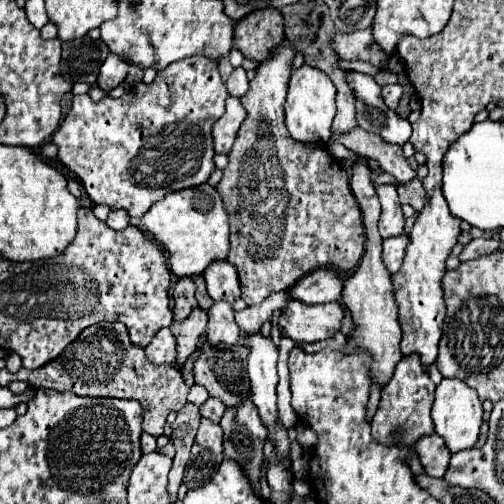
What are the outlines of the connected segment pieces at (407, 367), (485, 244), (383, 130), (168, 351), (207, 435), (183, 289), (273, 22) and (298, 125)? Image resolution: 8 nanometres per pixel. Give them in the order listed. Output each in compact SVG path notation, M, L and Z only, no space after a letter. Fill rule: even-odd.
M405 356L397 364L391 382L381 392L379 408L371 422L373 440L379 444L413 446L419 438L429 436L433 432L433 420L431 420L433 392L435 392L435 384L431 382L427 370L421 366L419 356Z
M475 238L463 248L459 258L461 258L461 262L467 262L467 260L473 260L479 256L487 256L499 248L501 248L501 242L495 238Z
M347 72L347 84L355 94L357 126L379 134L385 142L403 146L411 136L411 122L385 108L385 102L381 100L381 86L373 80L373 76Z
M161 328L151 344L145 348L147 360L153 364L173 364L175 360L175 340L169 328Z
M203 418L189 456L189 464L185 468L183 484L187 488L197 488L207 484L215 476L221 460L223 460L221 426Z
M179 278L175 284L175 290L173 290L173 300L175 300L173 320L181 322L191 314L191 310L197 308L195 282L191 278Z
M273 8L251 12L235 24L235 48L257 64L271 58L283 40L283 16Z
M305 64L301 68L297 68L291 78L289 78L289 92L287 92L287 100L285 100L285 126L291 134L293 140L297 142L305 142L305 144L327 144L331 138L331 122L335 116L335 88L333 82L329 82L329 76L325 76L325 72L317 72L315 68L305 68Z

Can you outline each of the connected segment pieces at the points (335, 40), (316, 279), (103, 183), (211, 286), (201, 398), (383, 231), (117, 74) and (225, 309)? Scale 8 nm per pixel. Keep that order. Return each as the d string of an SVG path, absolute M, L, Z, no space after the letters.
M371 28L361 32L351 32L351 34L335 32L331 38L331 48L341 60L365 60L379 68L387 68L389 62L389 56L379 52Z
M309 272L309 276L301 278L295 286L287 290L291 300L299 300L303 304L323 304L337 302L341 298L343 280L337 280L337 272Z
M205 56L183 58L157 72L153 84L139 84L117 100L105 96L93 102L87 94L75 96L71 112L53 134L51 142L59 148L57 160L81 180L93 204L107 204L111 210L127 210L129 216L141 218L165 192L193 188L209 180L215 170L211 128L225 112L227 96L227 88L213 60L205 60Z
M227 260L209 264L209 268L203 272L203 278L207 284L207 292L213 300L225 300L233 304L241 294L237 270Z
M193 384L191 386L191 392L189 392L189 402L193 402L195 406L201 406L201 404L205 404L205 400L209 398L209 394L205 392L205 388L203 386L197 386L197 384Z
M393 184L377 186L377 196L379 196L379 202L381 202L379 234L383 238L401 236L403 226L405 226L405 218L403 218L399 196L397 196L397 186L393 186Z
M109 54L107 60L103 62L99 74L97 74L97 86L105 92L117 88L125 80L127 70L129 70L129 64L125 64L119 56Z
M215 302L209 308L209 322L207 322L207 342L215 350L233 348L241 338L241 330L233 320L233 308L225 302Z

